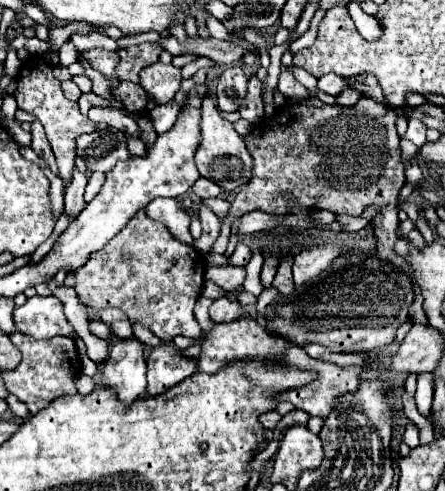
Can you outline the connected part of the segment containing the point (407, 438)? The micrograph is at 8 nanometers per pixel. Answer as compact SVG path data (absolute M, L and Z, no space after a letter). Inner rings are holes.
M409 423L409 425L405 427L403 441L405 441L405 445L409 445L411 449L415 449L415 447L419 445L419 429L417 429L415 423Z

